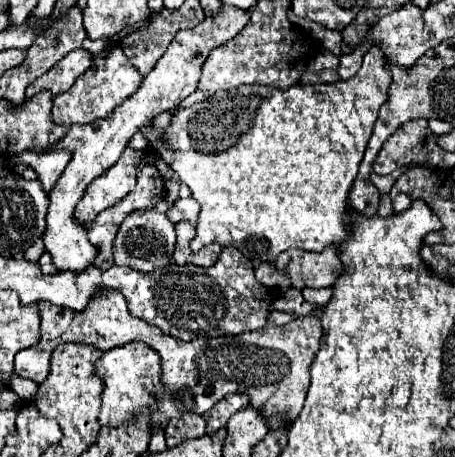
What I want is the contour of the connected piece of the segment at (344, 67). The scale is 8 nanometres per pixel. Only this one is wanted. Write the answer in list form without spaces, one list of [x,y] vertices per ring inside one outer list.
[[[364,39],[352,53],[348,55],[340,55],[340,67],[338,67],[338,75],[340,79],[350,79],[356,75],[356,71],[362,65],[362,55],[368,51],[372,43],[368,43],[368,39]]]

